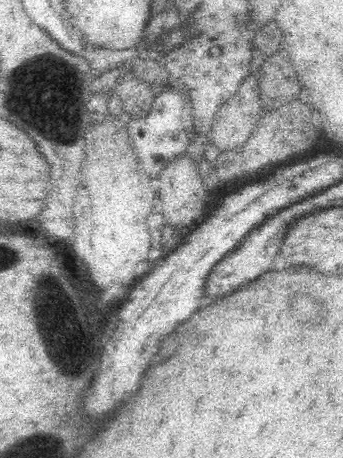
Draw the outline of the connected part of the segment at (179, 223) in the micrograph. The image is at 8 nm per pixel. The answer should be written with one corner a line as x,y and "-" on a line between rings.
187,151
178,157
175,157
171,164
167,164
156,180
158,204
163,206
163,214
160,218
167,220
171,225
181,230
188,229
202,220
207,212
207,190
197,172
197,164
193,159
193,154

